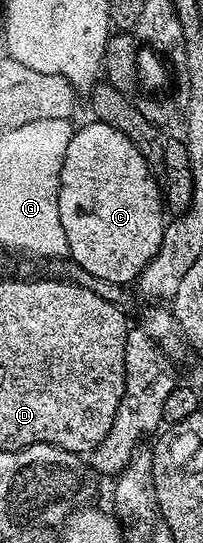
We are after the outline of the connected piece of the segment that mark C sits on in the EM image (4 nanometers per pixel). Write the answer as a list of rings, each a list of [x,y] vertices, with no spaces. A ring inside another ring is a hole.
[[[90,121],[86,127],[78,126],[74,130],[73,136],[70,137],[69,145],[67,147],[65,161],[61,169],[61,186],[58,189],[58,207],[59,215],[62,217],[62,225],[65,230],[66,241],[69,243],[69,255],[72,262],[87,271],[107,281],[115,281],[116,283],[123,283],[126,285],[132,284],[140,275],[141,270],[147,266],[151,261],[151,257],[155,257],[155,253],[159,249],[159,245],[163,241],[163,233],[165,232],[165,225],[167,222],[166,212],[163,210],[163,200],[161,197],[161,189],[158,180],[149,172],[149,163],[145,159],[140,147],[133,143],[121,131],[116,131],[111,125],[106,123],[98,123]]]

